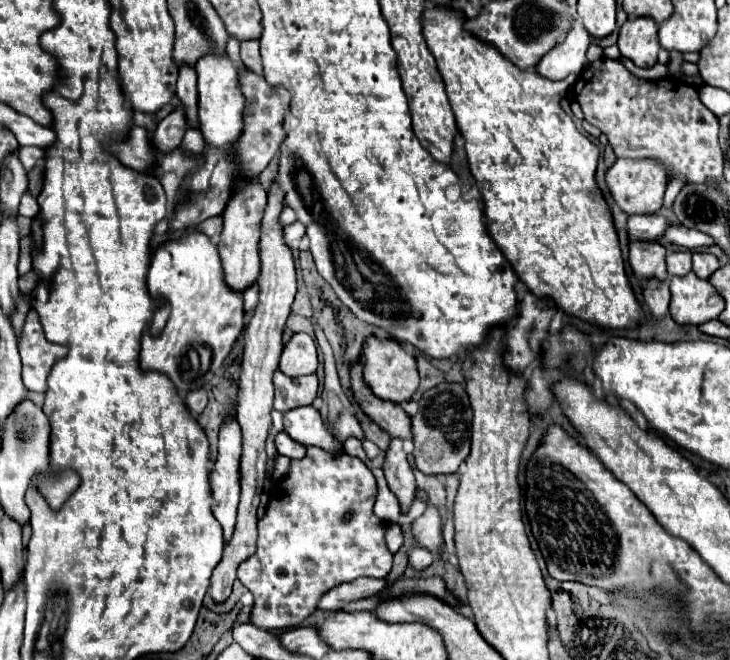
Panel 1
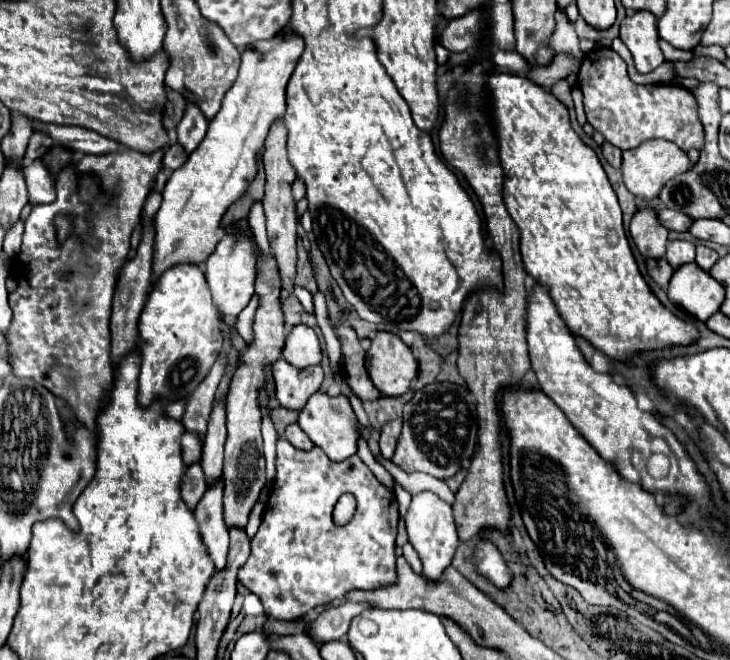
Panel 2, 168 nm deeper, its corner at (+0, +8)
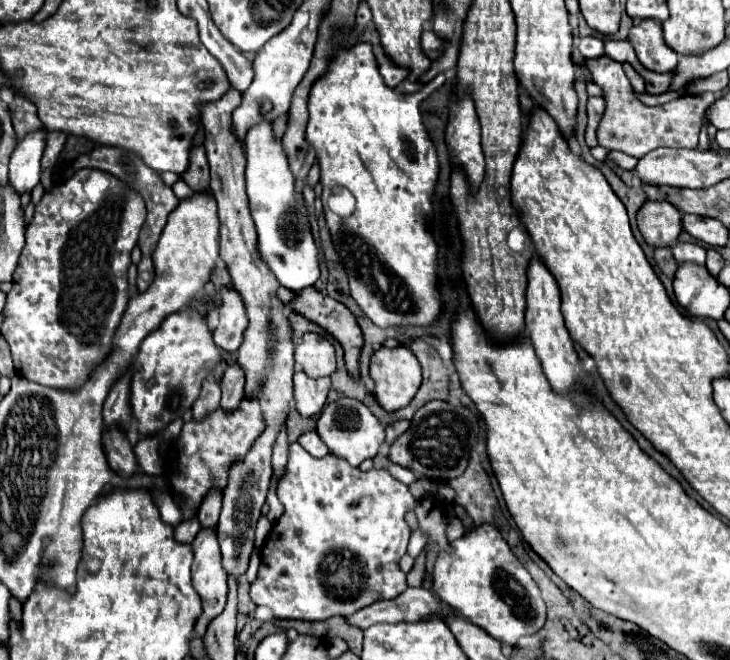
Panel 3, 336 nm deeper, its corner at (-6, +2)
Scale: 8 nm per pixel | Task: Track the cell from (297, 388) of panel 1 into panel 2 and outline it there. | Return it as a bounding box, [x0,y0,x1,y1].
[272,358,324,410]

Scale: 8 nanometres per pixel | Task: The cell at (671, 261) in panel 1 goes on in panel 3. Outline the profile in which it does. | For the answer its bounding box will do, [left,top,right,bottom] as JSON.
[672,242,706,264]

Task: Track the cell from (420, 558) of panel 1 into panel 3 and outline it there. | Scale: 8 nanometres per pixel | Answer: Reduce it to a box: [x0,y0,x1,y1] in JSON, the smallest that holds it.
[408,530,428,558]

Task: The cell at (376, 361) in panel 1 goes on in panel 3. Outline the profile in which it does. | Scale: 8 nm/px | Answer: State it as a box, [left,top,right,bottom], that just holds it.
[370,344,422,412]

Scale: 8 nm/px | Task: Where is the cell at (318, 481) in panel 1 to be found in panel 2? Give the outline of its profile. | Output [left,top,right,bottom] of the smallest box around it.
[238,438,398,620]

